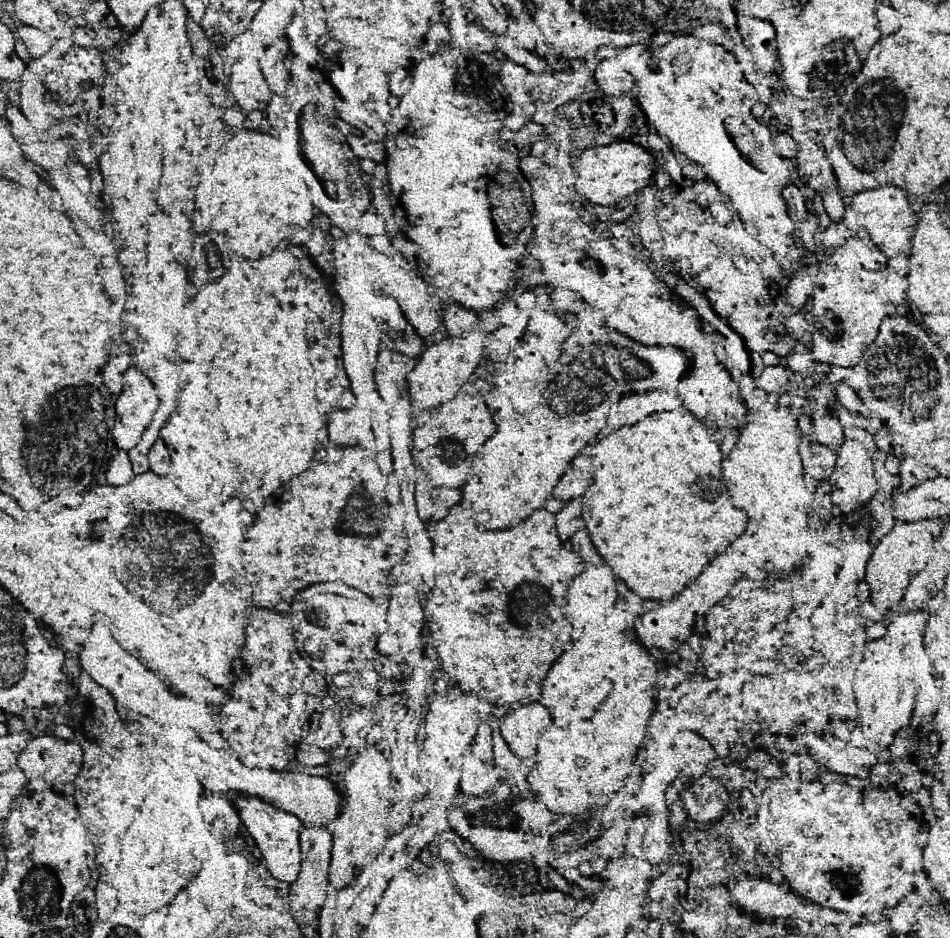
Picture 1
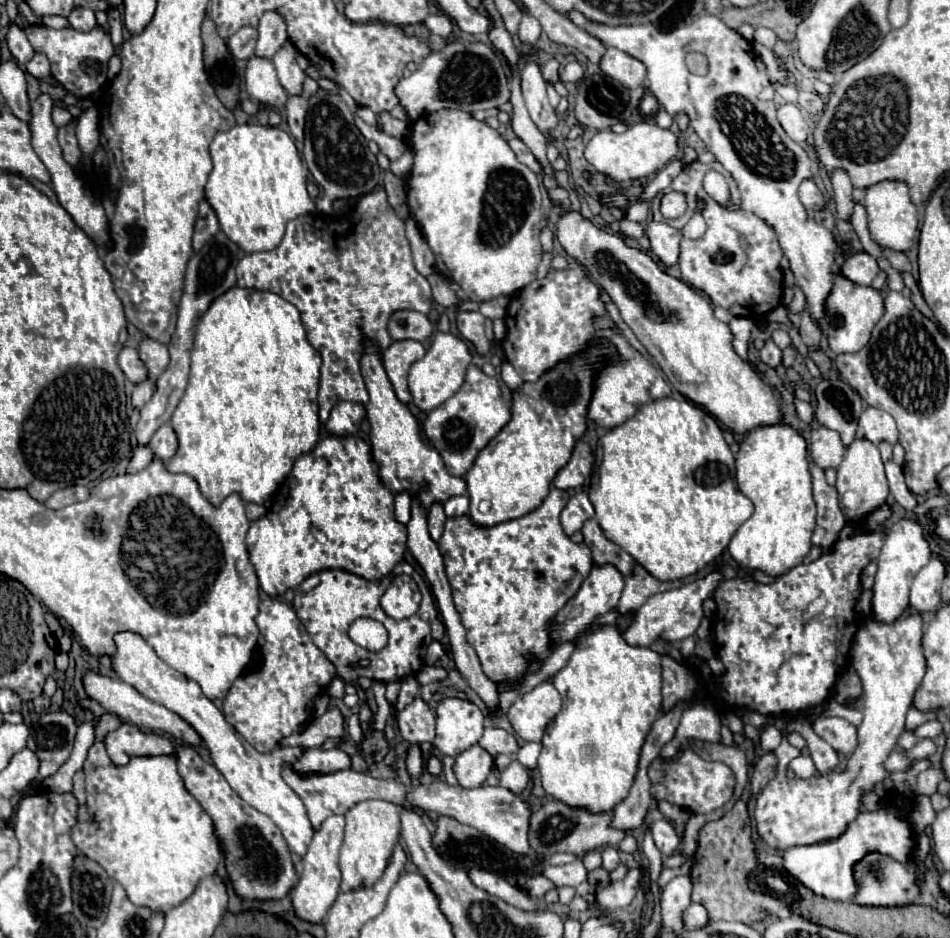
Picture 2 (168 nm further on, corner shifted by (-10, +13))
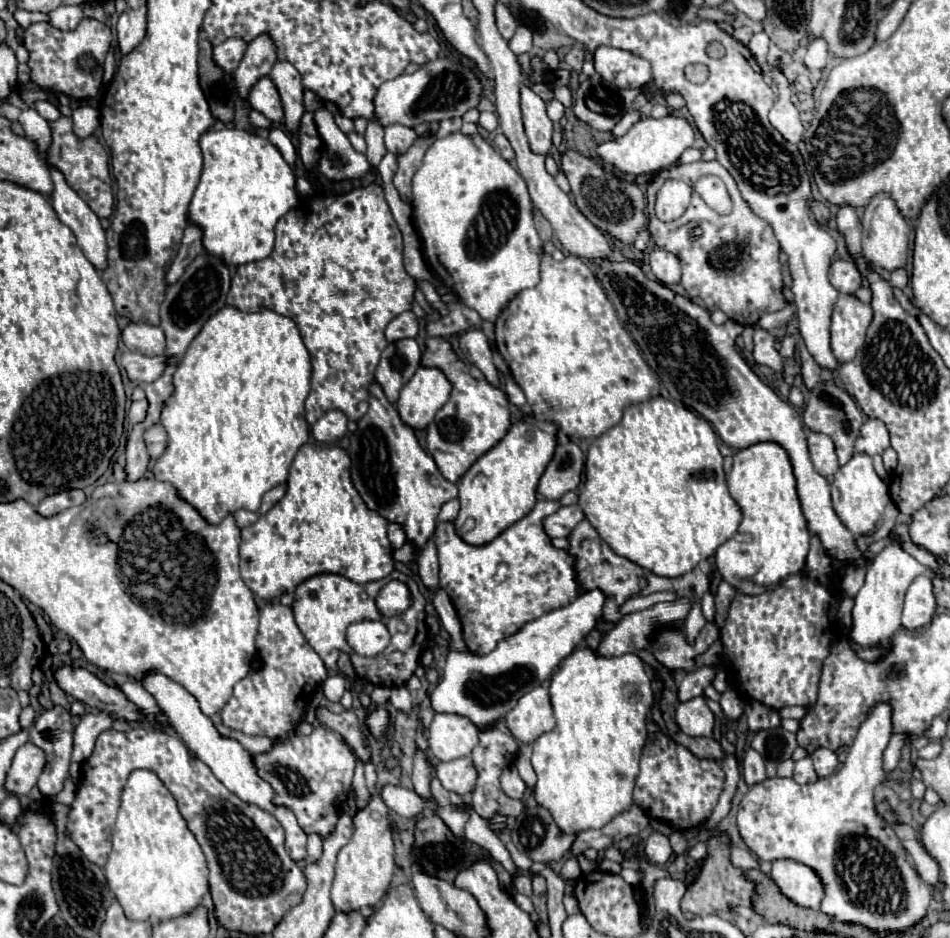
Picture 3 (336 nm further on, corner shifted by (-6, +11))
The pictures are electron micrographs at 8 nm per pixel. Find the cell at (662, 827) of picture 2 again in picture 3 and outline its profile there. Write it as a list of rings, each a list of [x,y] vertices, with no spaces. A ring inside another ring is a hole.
[[[653,831],[647,841],[645,841],[645,855],[651,863],[655,865],[665,865],[671,861],[673,857],[673,849],[669,845],[669,837],[663,835],[663,833],[657,833]]]

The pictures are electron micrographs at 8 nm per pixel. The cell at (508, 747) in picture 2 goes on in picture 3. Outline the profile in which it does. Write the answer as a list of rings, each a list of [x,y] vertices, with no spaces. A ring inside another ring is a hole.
[[[497,727],[483,729],[479,733],[479,745],[473,749],[473,755],[471,755],[473,763],[479,771],[479,779],[477,779],[477,785],[473,791],[473,803],[471,805],[483,819],[493,817],[495,813],[505,813],[507,817],[517,817],[523,811],[523,801],[515,801],[511,797],[505,797],[505,793],[501,791],[501,785],[499,785],[499,775],[507,765],[511,765],[515,761],[517,749],[519,749],[517,741],[509,733],[499,731]]]

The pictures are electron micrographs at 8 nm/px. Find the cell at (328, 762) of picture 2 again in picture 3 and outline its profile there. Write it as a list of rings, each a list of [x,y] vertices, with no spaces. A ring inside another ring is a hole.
[[[315,727],[313,733],[307,737],[291,737],[289,741],[277,743],[269,753],[253,755],[253,757],[255,757],[255,765],[257,765],[257,771],[261,773],[261,777],[275,789],[273,801],[277,801],[277,805],[289,807],[295,813],[295,817],[305,833],[319,833],[325,837],[325,833],[329,833],[329,829],[333,829],[333,821],[337,821],[337,815],[333,809],[333,799],[351,785],[353,769],[355,769],[355,755],[343,743],[343,739],[339,739],[327,727]]]

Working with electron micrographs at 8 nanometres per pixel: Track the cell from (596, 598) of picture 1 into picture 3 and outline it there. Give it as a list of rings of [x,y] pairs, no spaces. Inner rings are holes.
[[[599,589],[583,591],[565,607],[553,609],[543,617],[529,621],[513,637],[499,641],[497,649],[487,655],[473,655],[469,651],[449,651],[443,679],[431,693],[431,703],[437,713],[457,713],[469,717],[477,727],[487,727],[497,717],[505,717],[521,695],[543,683],[553,669],[593,631],[597,619],[603,615],[605,593]]]

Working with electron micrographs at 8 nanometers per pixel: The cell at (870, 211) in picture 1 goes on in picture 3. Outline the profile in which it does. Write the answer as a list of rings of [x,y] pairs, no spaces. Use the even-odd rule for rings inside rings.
[[[879,193],[867,203],[861,223],[863,223],[863,255],[871,263],[875,263],[875,265],[879,265],[879,267],[883,267],[887,271],[905,267],[911,227],[909,227],[907,219],[899,213],[897,203],[891,199],[889,193]]]

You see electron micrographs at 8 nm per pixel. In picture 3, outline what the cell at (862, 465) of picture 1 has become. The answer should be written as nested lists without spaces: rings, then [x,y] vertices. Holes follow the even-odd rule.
[[[853,453],[849,463],[841,465],[839,471],[835,473],[835,481],[831,483],[831,499],[833,499],[833,509],[841,519],[841,523],[853,535],[865,535],[875,529],[875,523],[881,519],[885,505],[891,501],[891,495],[889,487],[875,473],[871,457],[867,453]]]

